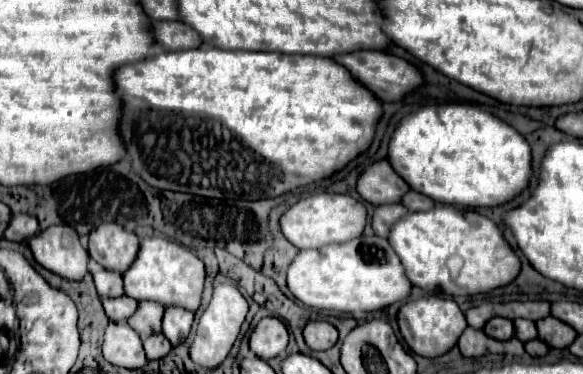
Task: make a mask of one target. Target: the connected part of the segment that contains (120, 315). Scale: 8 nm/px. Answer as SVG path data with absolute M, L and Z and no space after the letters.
M124 294L120 298L102 298L102 306L112 320L126 320L136 310L136 300Z

